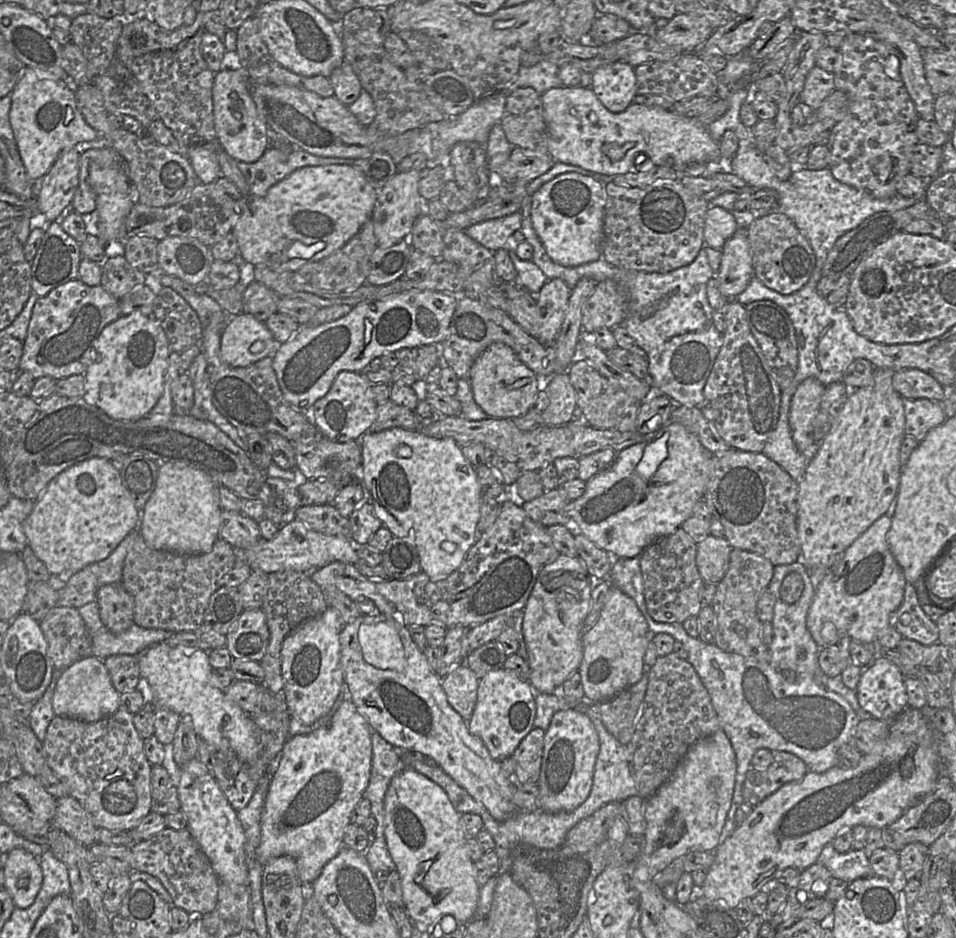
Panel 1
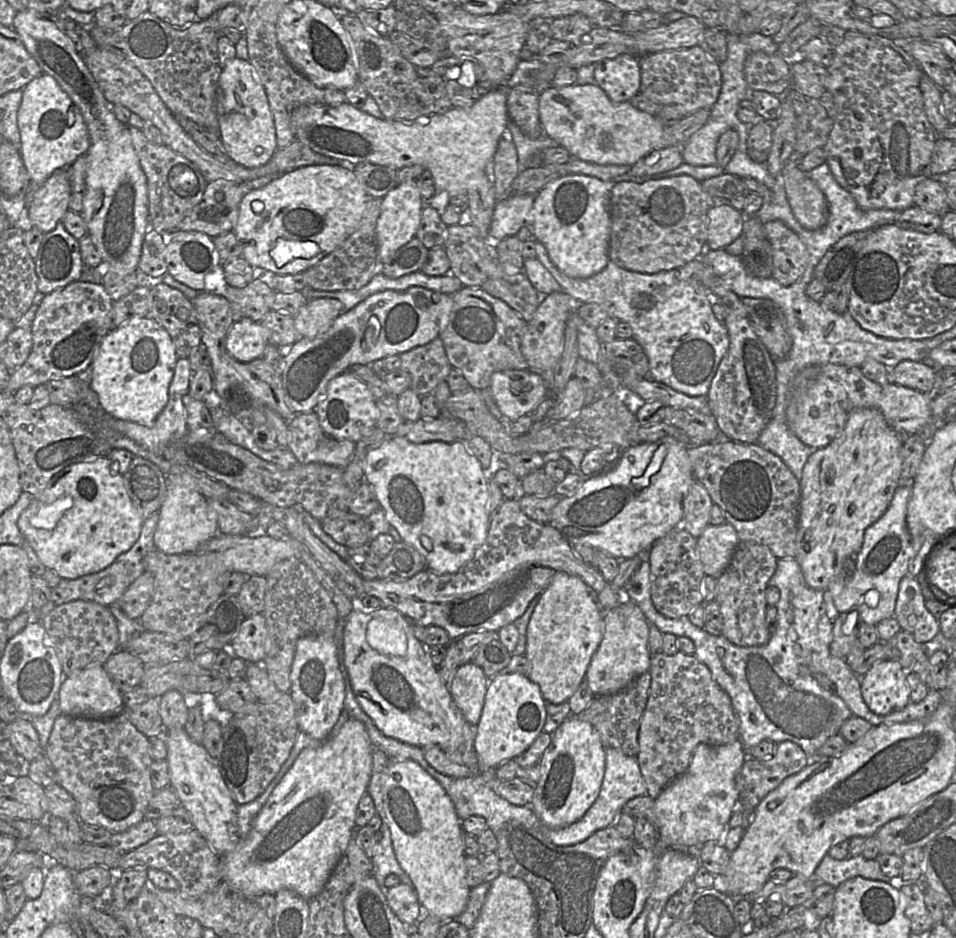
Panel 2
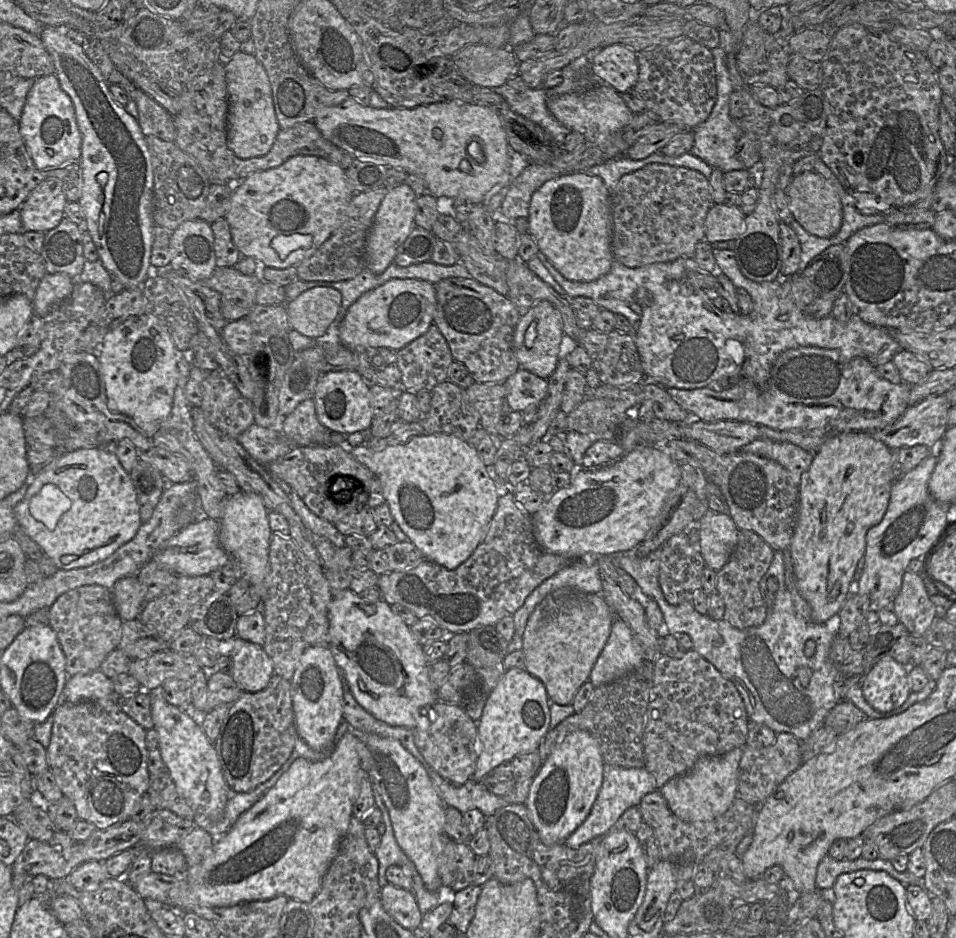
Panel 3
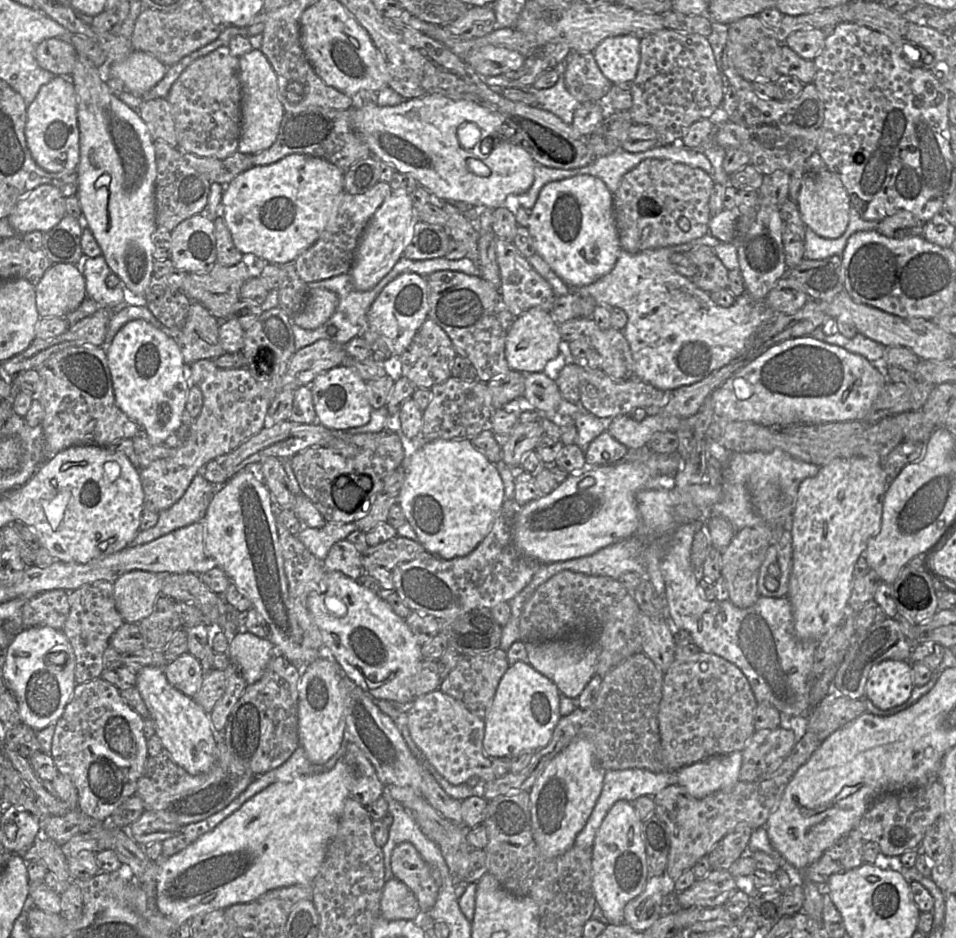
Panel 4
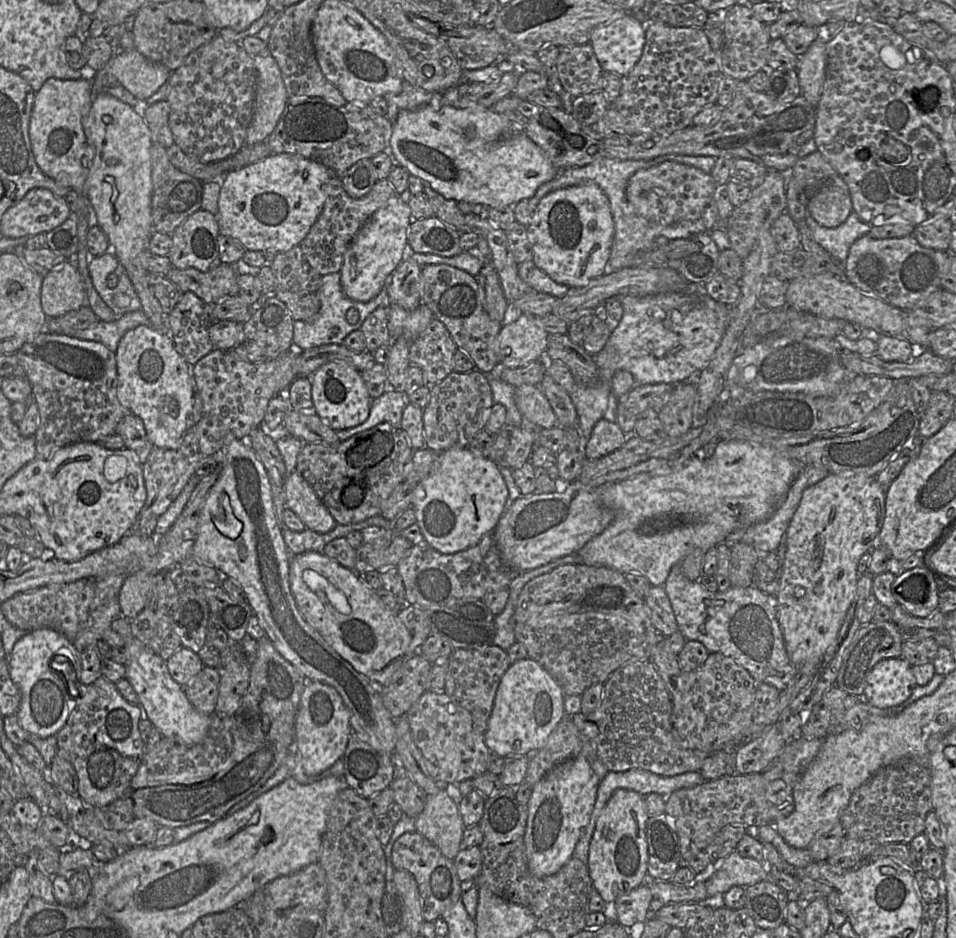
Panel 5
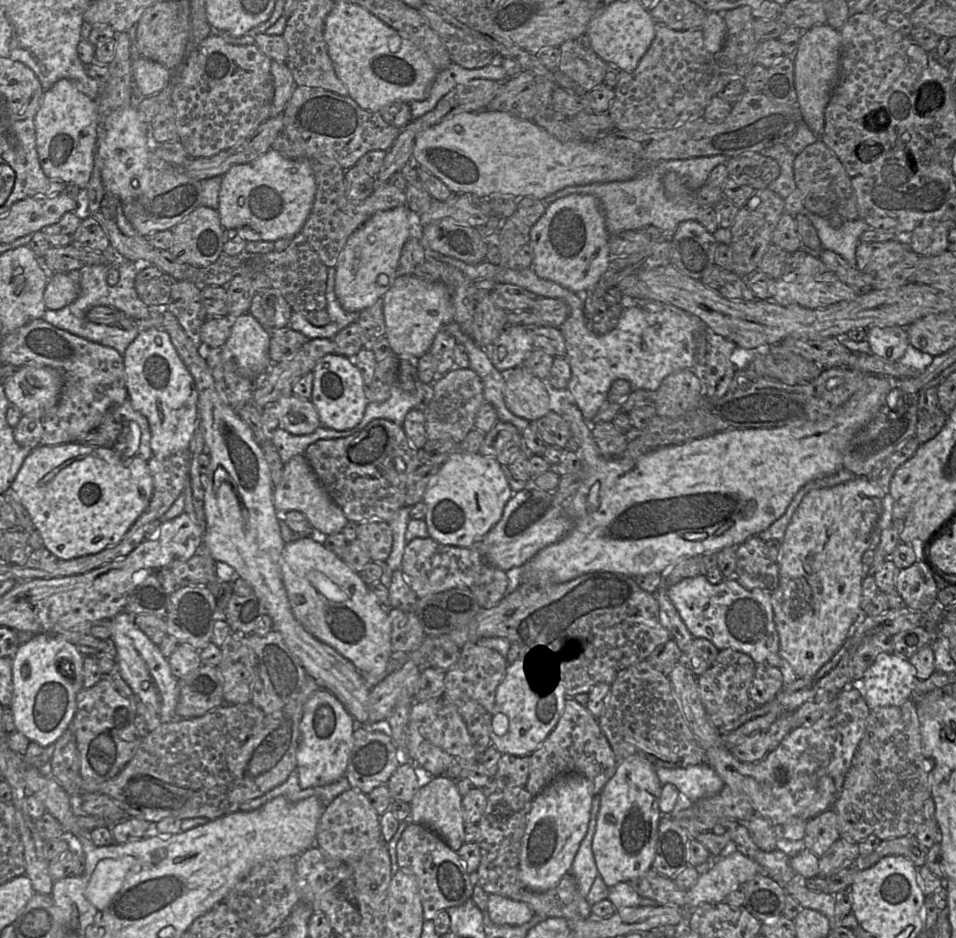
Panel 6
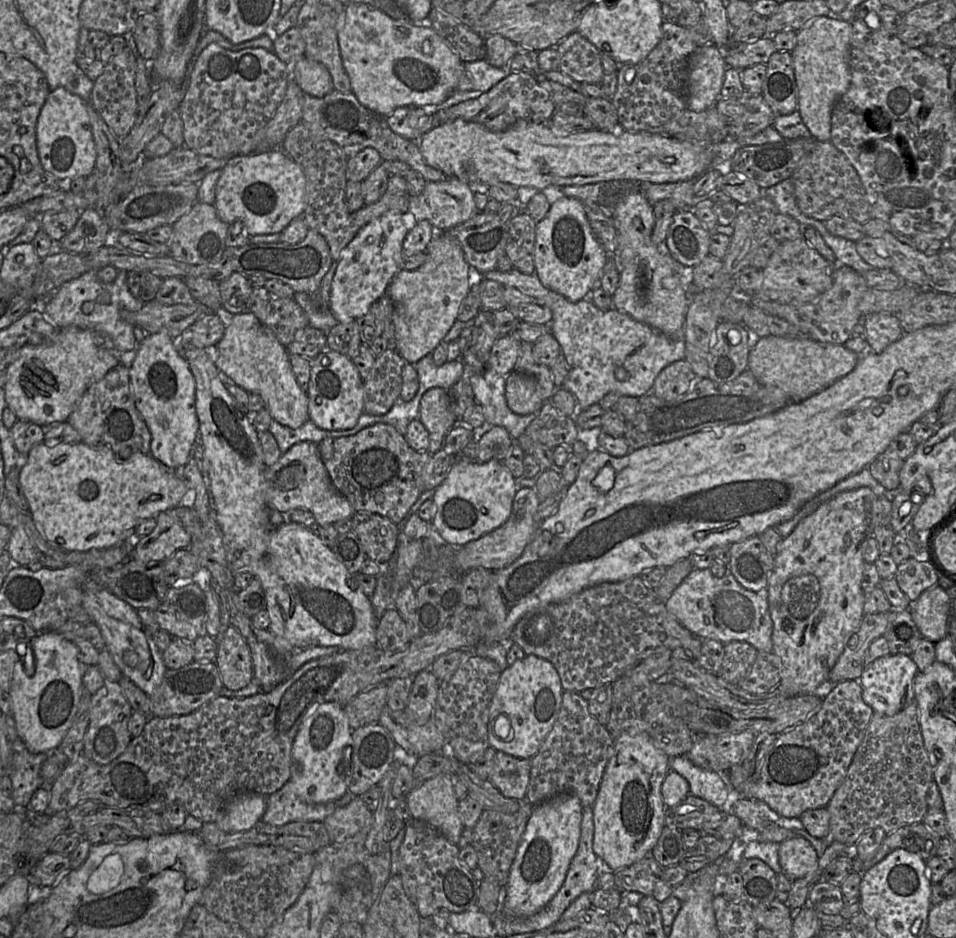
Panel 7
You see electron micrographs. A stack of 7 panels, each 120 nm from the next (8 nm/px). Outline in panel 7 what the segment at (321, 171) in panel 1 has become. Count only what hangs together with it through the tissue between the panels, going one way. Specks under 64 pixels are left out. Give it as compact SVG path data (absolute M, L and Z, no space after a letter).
M281 149L233 155L221 169L214 206L222 222L228 226L242 222L249 236L280 233L305 211L306 176Z

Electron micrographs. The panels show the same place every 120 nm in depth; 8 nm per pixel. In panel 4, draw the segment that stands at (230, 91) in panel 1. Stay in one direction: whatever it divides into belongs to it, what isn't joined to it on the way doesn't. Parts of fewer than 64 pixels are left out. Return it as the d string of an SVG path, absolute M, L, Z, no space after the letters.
M252 49L238 60L241 126L237 151L254 155L273 145L285 112L278 97L277 75L264 53L260 49Z

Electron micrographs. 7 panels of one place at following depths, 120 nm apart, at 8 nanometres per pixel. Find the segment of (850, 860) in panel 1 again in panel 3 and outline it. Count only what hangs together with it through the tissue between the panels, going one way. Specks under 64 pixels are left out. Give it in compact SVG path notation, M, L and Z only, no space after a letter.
M828 854L822 859L817 868L815 880L817 890L830 893L839 875L865 869L887 872L904 886L917 885L925 890L923 878L916 878L908 871L896 871L889 860L877 858L876 860L870 861L860 857L854 861L845 859L837 861L828 856Z

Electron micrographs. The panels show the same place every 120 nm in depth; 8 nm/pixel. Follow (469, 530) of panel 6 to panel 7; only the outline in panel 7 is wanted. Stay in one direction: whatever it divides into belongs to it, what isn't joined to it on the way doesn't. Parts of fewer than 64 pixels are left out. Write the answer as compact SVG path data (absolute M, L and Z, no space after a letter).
M499 460L455 463L432 497L437 510L431 526L452 545L464 545L495 530L511 515L513 500L520 489L517 479Z

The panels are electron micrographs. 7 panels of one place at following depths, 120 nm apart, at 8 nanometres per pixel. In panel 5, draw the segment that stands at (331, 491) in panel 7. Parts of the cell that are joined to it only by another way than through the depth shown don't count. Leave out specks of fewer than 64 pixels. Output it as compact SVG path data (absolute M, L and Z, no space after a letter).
M296 470L284 480L285 507L291 509L306 528L327 533L338 524L313 488Z

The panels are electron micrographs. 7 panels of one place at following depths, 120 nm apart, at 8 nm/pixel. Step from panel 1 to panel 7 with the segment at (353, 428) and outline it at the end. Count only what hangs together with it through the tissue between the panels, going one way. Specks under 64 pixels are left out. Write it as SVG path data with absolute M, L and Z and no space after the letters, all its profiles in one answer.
M326 349L311 360L307 390L309 419L328 431L352 429L364 413L364 381L351 359Z

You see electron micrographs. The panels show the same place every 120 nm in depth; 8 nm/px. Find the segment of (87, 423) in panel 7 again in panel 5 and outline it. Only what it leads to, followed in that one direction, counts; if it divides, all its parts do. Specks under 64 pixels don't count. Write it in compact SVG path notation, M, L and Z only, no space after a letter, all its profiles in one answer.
M132 413L121 419L115 433L122 437L124 448L132 450L137 455L140 464L147 460L155 448L147 437L142 419Z

